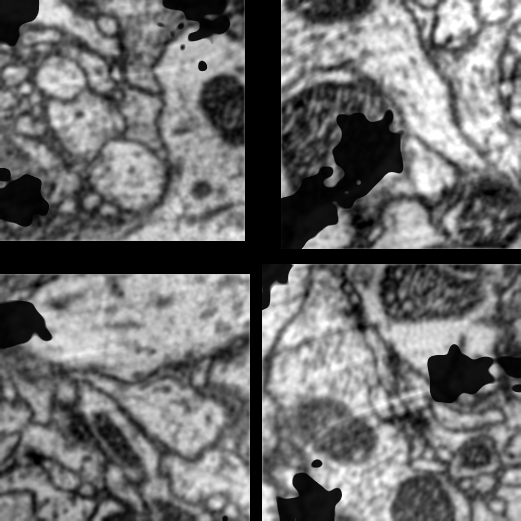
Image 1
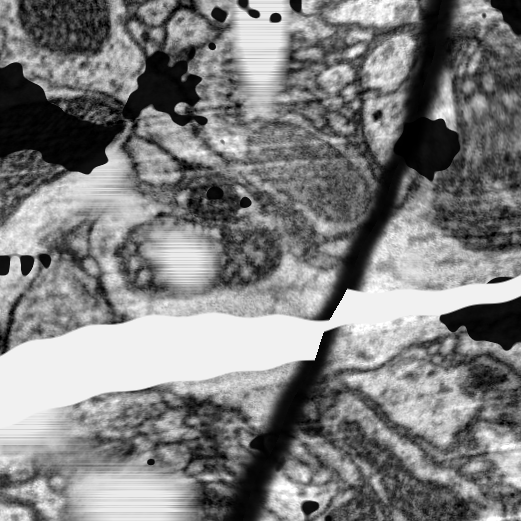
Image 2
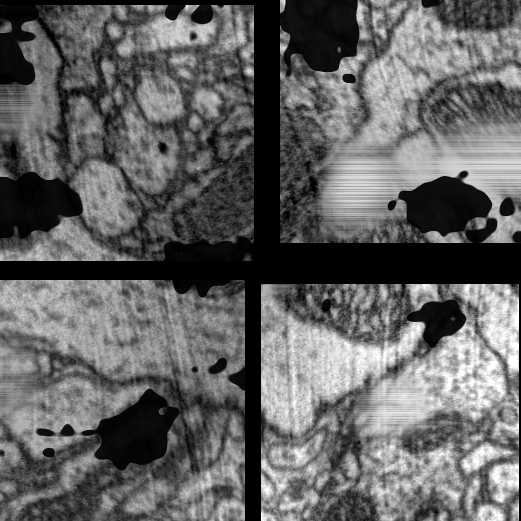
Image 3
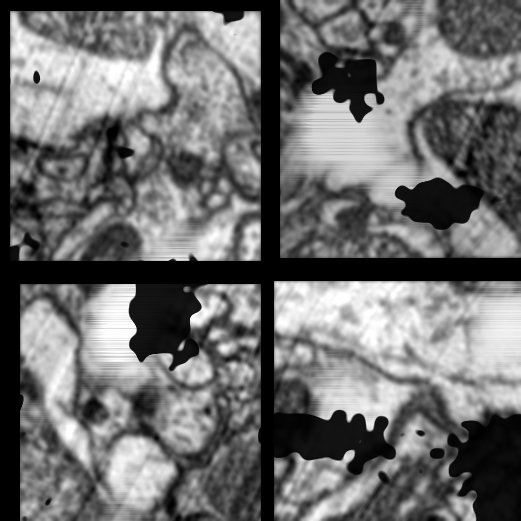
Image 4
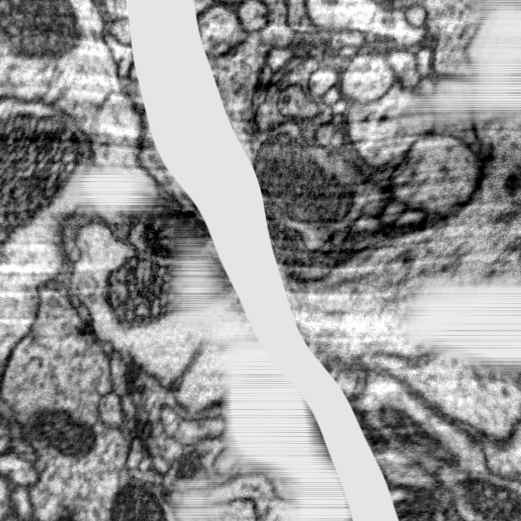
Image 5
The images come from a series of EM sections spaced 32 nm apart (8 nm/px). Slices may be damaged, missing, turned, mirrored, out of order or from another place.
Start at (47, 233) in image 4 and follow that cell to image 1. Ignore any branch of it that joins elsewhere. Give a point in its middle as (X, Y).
(483, 485)

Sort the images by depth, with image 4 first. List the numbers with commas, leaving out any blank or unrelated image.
4, 2, 3, 5, 1

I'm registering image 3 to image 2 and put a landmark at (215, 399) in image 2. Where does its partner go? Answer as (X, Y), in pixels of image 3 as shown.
(344, 393)

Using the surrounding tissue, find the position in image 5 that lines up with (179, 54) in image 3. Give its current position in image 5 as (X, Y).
(348, 34)

